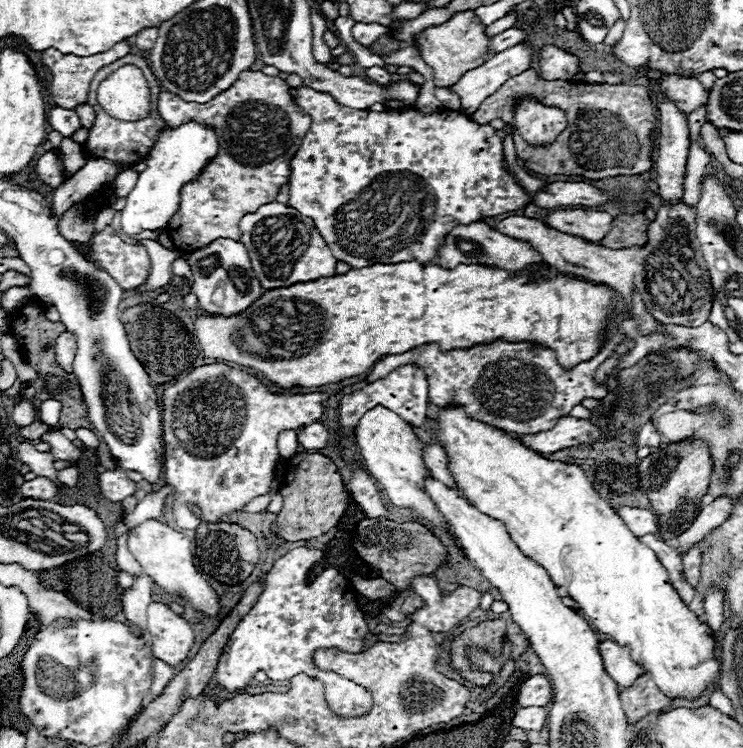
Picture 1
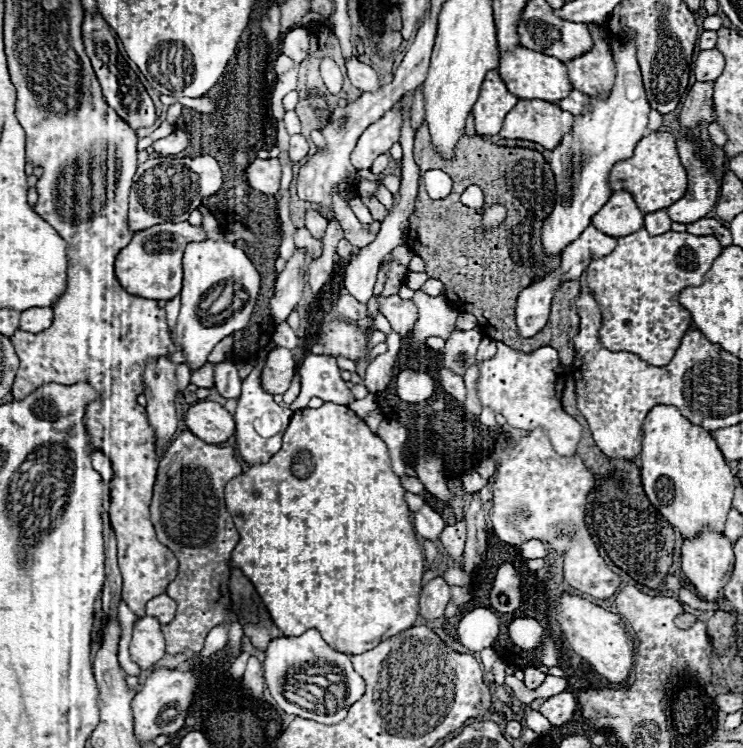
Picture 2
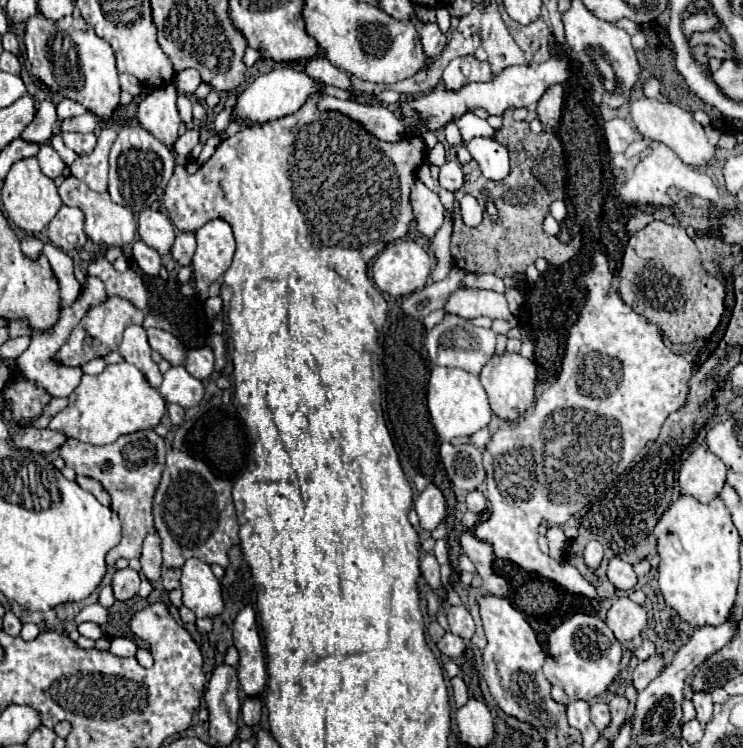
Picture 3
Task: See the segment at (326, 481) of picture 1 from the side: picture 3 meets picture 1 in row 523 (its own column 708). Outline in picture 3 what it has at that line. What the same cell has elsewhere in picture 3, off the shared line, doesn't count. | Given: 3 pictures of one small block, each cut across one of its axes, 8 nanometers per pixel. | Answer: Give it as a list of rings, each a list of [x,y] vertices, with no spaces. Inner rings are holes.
[[[654,220],[630,236],[622,260],[618,294],[624,304],[646,320],[652,320],[660,328],[660,334],[674,344],[708,338],[724,314],[722,282],[702,268],[700,254],[686,228],[662,220]]]

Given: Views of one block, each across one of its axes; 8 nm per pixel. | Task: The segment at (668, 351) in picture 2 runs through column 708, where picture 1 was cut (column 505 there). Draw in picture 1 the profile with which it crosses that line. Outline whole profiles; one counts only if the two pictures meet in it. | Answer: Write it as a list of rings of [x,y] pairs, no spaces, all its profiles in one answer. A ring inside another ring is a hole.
[[[484,220],[472,222],[472,224],[456,224],[452,228],[452,232],[442,240],[436,262],[444,268],[456,268],[458,264],[486,264],[486,266],[498,266],[504,268],[508,272],[518,272],[528,264],[536,264],[536,262],[544,262],[542,256],[526,242],[508,238],[504,234],[500,234],[498,230],[494,230],[490,224],[486,224]]]

